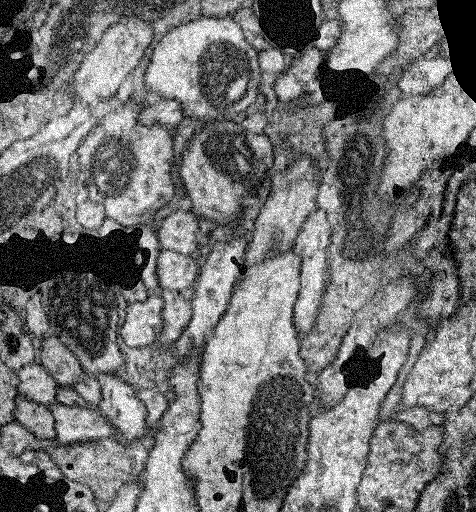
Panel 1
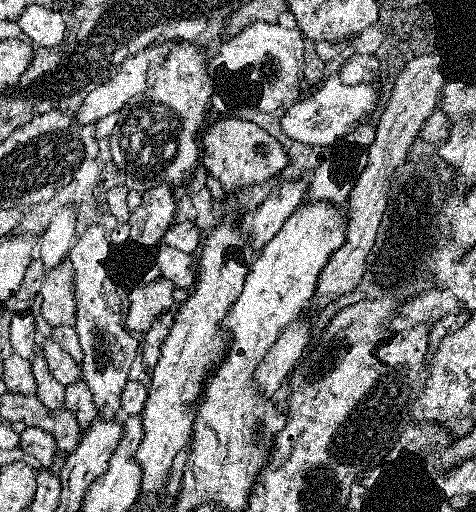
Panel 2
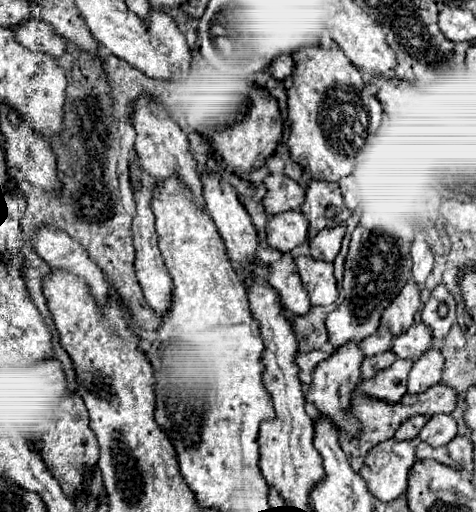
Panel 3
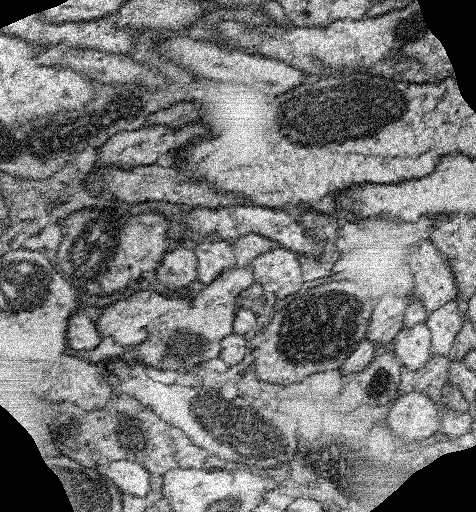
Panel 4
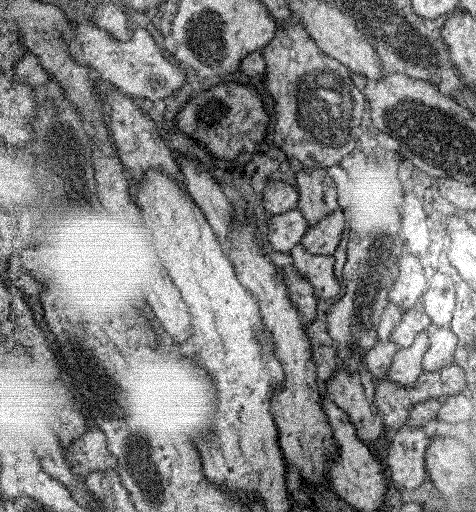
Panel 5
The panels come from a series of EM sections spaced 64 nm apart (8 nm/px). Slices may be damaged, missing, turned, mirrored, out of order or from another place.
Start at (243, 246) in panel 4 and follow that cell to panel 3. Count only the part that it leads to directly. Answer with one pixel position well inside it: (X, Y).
(284, 276)

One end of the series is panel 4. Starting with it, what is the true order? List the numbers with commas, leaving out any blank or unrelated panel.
4, 1, 3, 5, 2

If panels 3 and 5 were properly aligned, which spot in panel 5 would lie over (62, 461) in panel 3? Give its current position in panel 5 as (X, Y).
(85, 485)

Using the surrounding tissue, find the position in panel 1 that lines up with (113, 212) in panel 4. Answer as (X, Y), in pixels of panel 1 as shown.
(261, 191)

